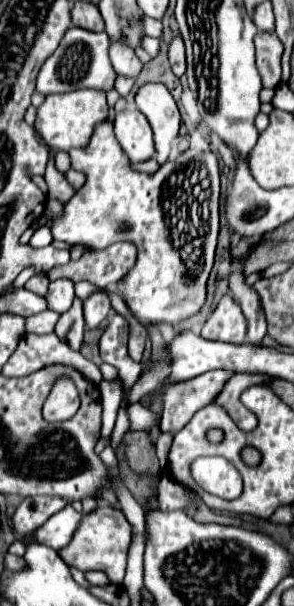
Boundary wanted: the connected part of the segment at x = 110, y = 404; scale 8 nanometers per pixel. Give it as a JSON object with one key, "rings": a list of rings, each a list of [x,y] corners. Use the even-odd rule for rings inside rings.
{"rings":[[[122,378],[116,380],[102,380],[98,384],[98,390],[102,394],[102,404],[104,404],[104,414],[102,414],[102,436],[112,434],[114,422],[116,422],[116,410],[122,398],[122,390],[124,390],[124,382]]]}

